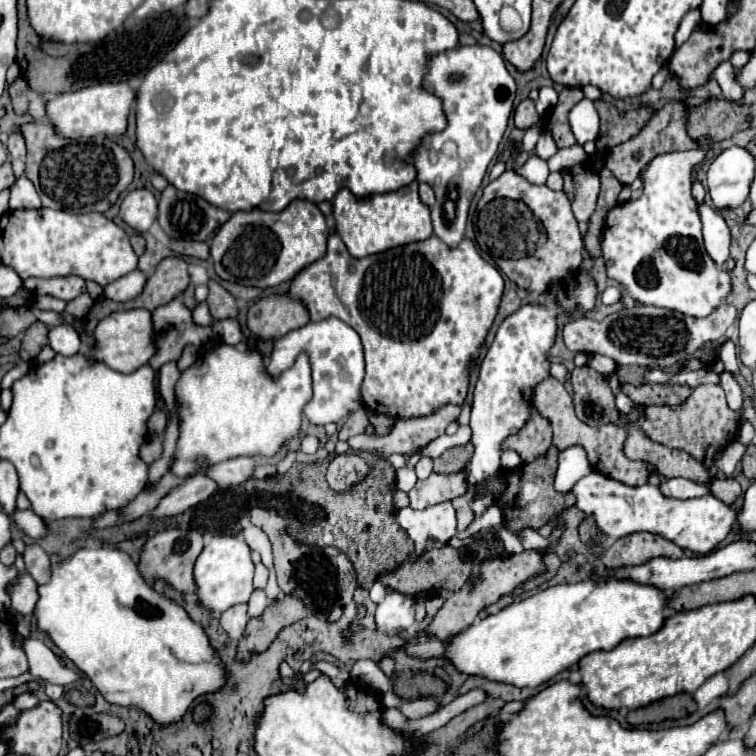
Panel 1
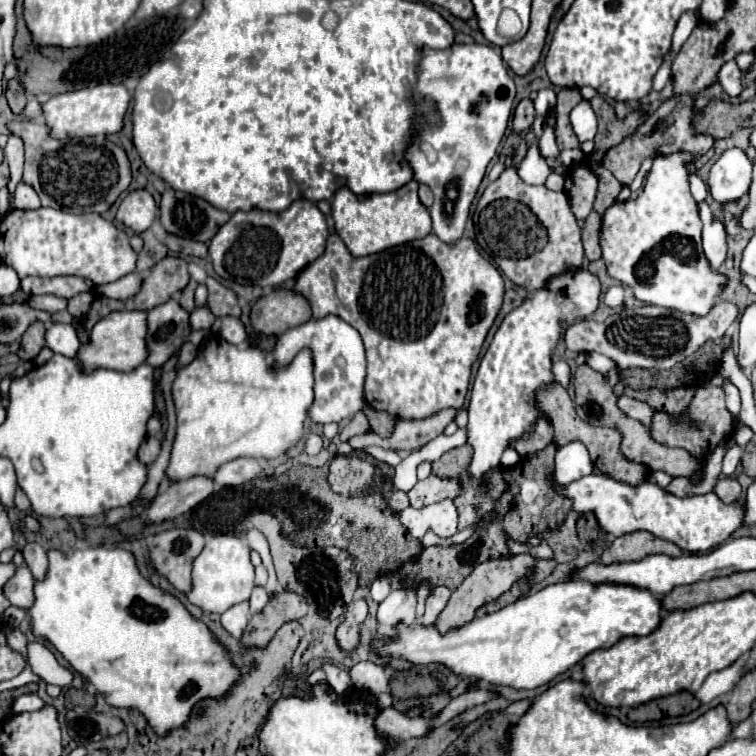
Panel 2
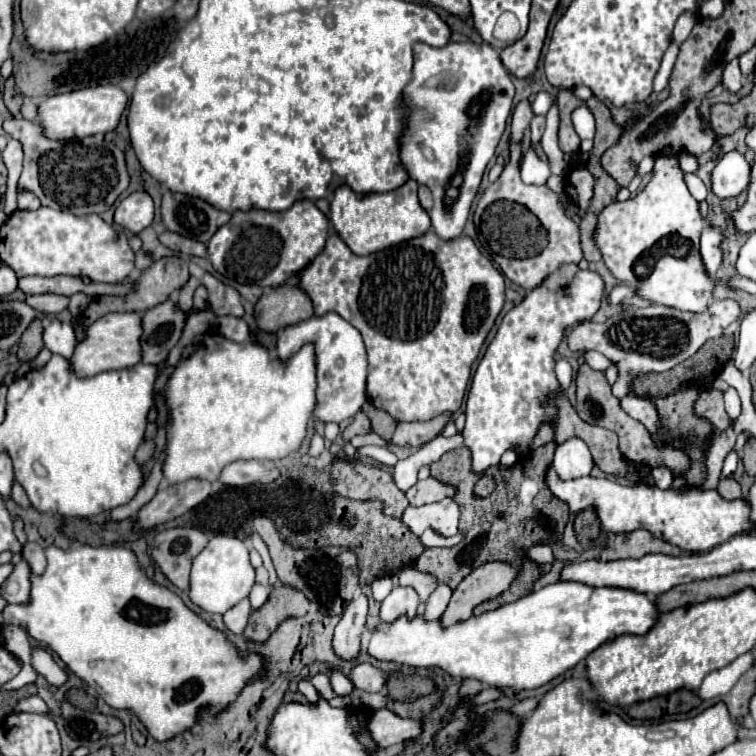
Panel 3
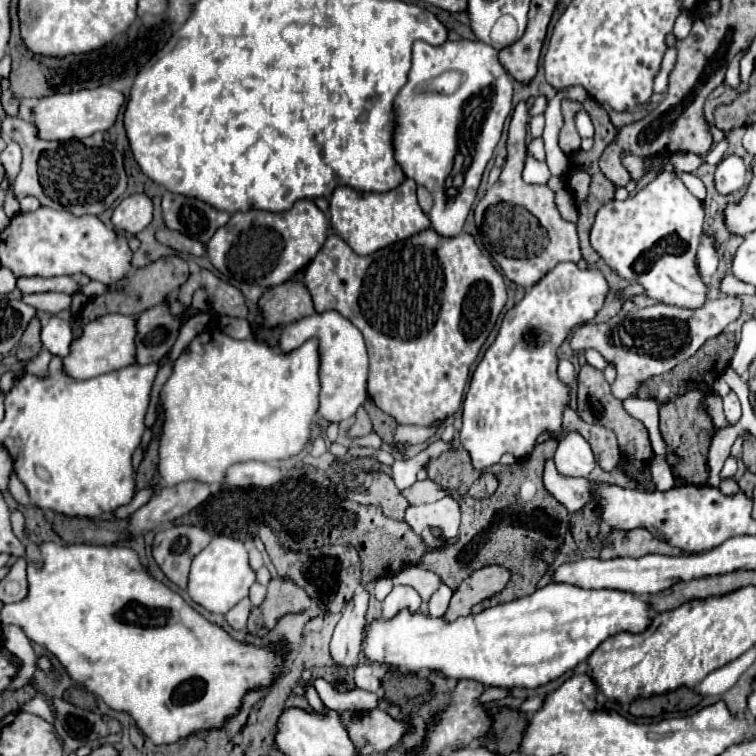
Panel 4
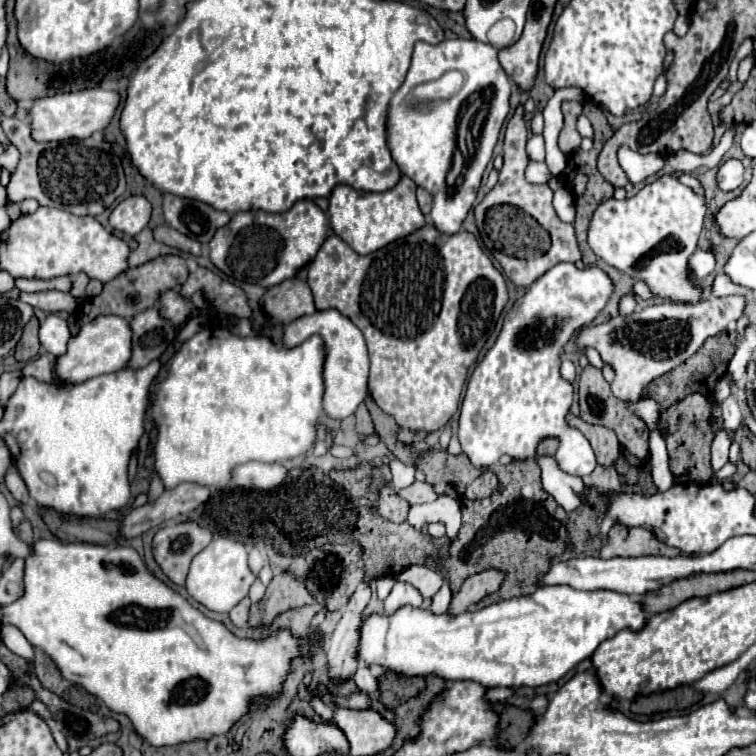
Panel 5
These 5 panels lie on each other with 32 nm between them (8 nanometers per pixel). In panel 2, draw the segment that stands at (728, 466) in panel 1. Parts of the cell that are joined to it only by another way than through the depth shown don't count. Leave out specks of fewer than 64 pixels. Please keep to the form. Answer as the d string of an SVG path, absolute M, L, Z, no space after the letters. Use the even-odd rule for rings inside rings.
M732 446L726 456L724 456L724 464L722 464L722 474L724 476L732 476L738 462L740 462L740 456L742 456L742 448L740 446Z

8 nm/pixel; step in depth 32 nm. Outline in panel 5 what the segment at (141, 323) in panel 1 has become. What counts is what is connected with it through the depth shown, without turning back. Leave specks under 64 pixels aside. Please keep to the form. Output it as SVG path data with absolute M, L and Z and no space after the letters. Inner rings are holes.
M98 316L96 320L84 324L76 336L68 340L68 350L64 356L54 360L54 374L64 384L80 384L100 374L118 372L126 366L130 358L130 322L120 316Z

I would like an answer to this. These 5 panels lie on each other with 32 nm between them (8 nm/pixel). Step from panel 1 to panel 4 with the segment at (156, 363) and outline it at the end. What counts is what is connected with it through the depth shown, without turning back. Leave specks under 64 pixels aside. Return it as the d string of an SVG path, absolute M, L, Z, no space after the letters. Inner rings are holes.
M158 304L136 316L136 364L160 362L174 346L182 320L170 316L168 304Z

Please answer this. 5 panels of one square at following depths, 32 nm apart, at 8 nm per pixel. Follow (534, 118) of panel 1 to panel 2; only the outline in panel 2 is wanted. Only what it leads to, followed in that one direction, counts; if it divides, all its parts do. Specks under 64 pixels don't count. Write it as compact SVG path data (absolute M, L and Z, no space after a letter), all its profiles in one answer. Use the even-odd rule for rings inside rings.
M516 110L514 118L512 118L512 128L516 134L522 134L522 130L530 128L534 122L534 114L530 110Z

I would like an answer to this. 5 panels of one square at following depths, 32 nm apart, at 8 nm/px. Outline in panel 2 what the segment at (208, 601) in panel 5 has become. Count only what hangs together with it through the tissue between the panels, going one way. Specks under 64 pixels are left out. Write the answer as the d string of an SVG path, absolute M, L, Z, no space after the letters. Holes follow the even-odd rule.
M214 534L206 543L200 556L192 566L192 590L188 592L188 600L200 606L206 612L222 614L238 602L250 598L254 588L254 566L250 562L250 548L242 538L234 534Z

